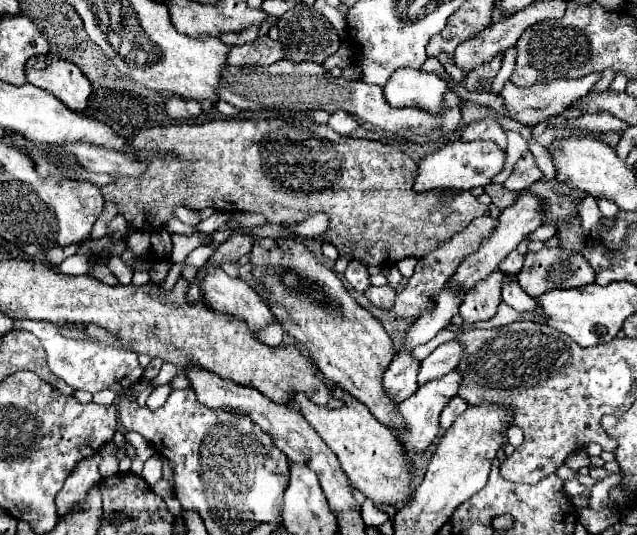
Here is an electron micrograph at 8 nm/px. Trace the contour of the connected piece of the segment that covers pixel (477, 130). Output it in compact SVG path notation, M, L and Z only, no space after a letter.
M480 118L472 124L468 124L462 130L462 140L492 140L500 146L500 150L506 150L506 132L500 128L500 124L494 118Z

